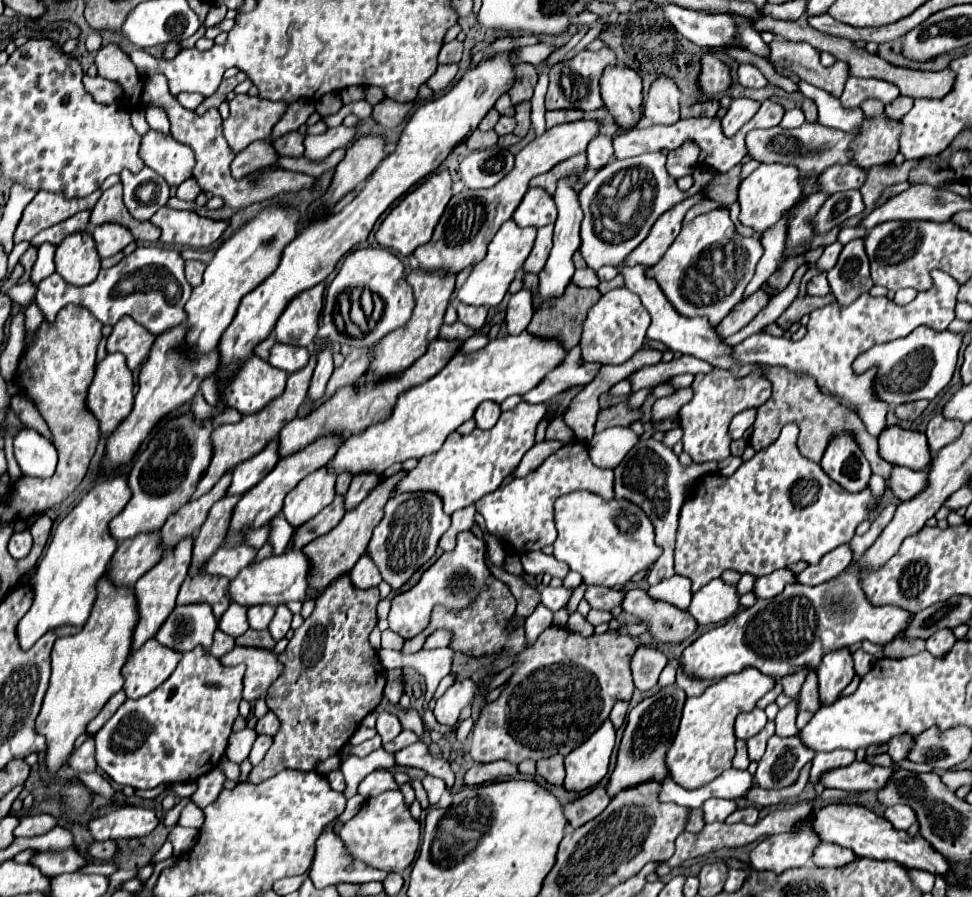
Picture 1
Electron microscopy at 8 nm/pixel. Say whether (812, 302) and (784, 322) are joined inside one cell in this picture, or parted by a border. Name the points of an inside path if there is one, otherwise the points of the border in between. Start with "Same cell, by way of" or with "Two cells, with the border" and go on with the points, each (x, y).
Same cell, by way of (797, 308)

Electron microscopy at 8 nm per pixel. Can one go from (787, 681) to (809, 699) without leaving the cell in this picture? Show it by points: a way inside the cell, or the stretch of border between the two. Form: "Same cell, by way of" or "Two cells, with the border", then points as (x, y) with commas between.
Two cells, with the border (797, 697), (797, 695), (800, 693), (801, 687), (804, 685), (805, 679), (808, 677), (809, 671), (815, 671)

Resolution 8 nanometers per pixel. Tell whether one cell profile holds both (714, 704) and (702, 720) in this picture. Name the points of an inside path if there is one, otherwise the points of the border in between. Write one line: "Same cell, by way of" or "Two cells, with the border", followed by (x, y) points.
Same cell, by way of (711, 714)

